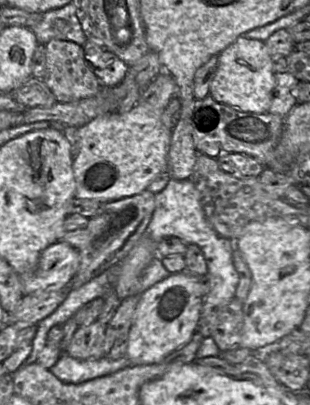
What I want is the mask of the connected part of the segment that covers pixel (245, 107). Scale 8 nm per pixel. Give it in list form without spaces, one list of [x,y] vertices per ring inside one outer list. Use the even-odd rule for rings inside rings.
[[[239,36],[218,55],[218,65],[209,94],[217,102],[243,112],[267,113],[275,87],[272,62],[264,41]]]

